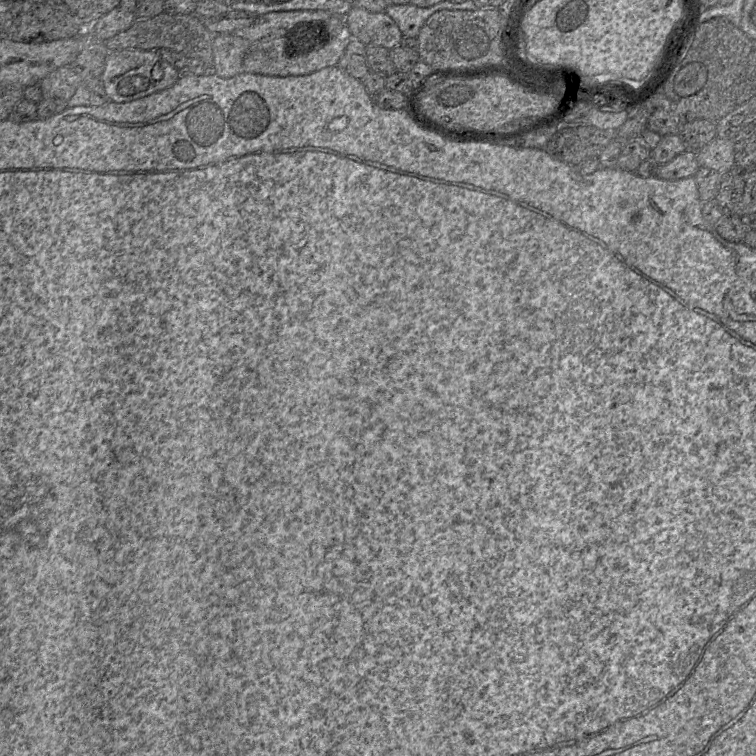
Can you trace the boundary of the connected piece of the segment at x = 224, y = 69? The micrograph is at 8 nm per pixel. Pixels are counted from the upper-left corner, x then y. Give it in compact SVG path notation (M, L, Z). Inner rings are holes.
M218 33L213 39L212 72L221 78L232 78L243 72L243 60L251 43L233 33Z

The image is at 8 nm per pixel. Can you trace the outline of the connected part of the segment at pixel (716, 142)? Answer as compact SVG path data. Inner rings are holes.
M716 137L697 151L700 167L726 174L735 167L733 141Z

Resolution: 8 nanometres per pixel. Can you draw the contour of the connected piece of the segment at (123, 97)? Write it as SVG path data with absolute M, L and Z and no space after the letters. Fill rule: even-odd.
M115 50L110 51L107 56L105 69L101 76L101 85L104 87L110 101L121 103L136 100L169 88L179 79L181 74L181 71L163 60L156 50ZM155 64L159 64L163 70L161 79L152 77Z

